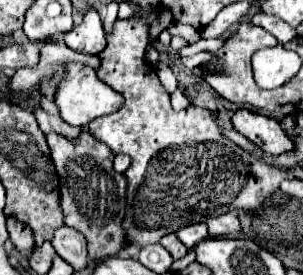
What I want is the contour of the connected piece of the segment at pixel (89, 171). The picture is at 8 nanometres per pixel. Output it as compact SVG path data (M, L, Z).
M57 133L47 135L53 163L61 181L61 207L65 213L65 225L85 235L89 247L89 259L105 259L117 255L125 247L125 235L121 221L125 217L125 177L113 171L113 153L105 143L93 139L91 133L83 133L79 139L69 141Z

